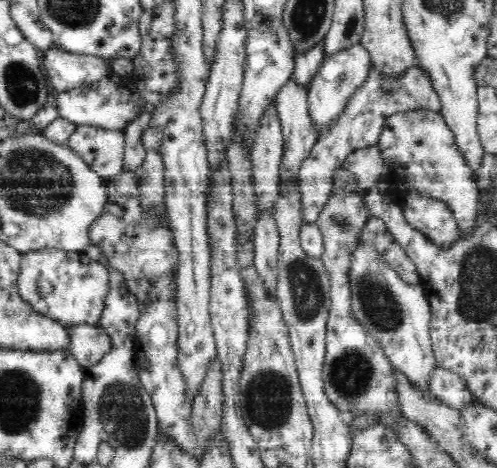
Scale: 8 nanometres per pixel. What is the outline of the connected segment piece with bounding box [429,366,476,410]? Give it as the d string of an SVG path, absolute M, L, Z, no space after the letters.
M438 366L432 371L429 390L438 400L458 410L476 402L462 378Z

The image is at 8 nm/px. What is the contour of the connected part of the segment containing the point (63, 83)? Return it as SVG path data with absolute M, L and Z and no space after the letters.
M52 45L44 51L41 64L49 84L59 92L66 92L106 76L110 71L107 62L102 57L68 52Z

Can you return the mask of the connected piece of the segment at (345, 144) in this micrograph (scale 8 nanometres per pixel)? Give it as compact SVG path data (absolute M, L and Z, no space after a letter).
M370 66L369 78L366 79L366 88L354 96L350 102L350 108L346 110L346 116L338 123L334 132L326 131L322 140L316 140L313 150L308 159L302 163L299 171L298 183L301 194L301 207L303 223L317 222L322 209L333 192L332 179L340 171L344 159L359 148L376 145L379 135L391 114L410 109L428 109L439 112L442 105L439 104L438 93L432 87L429 75L418 66L411 67L404 78L390 79L383 78L373 66Z

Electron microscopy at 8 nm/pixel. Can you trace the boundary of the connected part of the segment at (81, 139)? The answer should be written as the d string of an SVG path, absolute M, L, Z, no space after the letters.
M77 125L67 141L67 146L80 154L86 164L106 180L122 172L124 144L123 130L94 125Z

